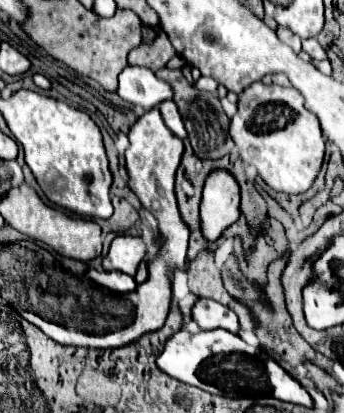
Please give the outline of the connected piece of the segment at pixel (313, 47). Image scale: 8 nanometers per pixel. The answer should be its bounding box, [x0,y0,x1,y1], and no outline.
[303,37,327,61]

